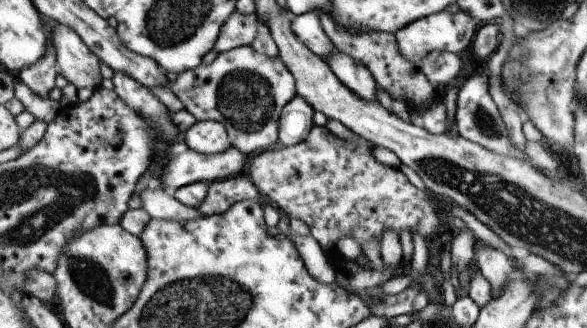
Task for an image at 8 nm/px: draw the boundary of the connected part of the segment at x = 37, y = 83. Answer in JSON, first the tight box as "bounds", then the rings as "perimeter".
{"bounds":[16,16,58,98],"perimeter":[[[45,16],[43,18],[45,32],[47,32],[47,52],[45,52],[45,56],[37,64],[33,64],[31,68],[21,70],[16,77],[27,84],[27,86],[30,86],[31,90],[37,92],[39,96],[49,98],[51,90],[57,84],[58,75],[58,56],[56,55],[55,44],[53,44],[53,26],[57,24],[57,21]]]}

